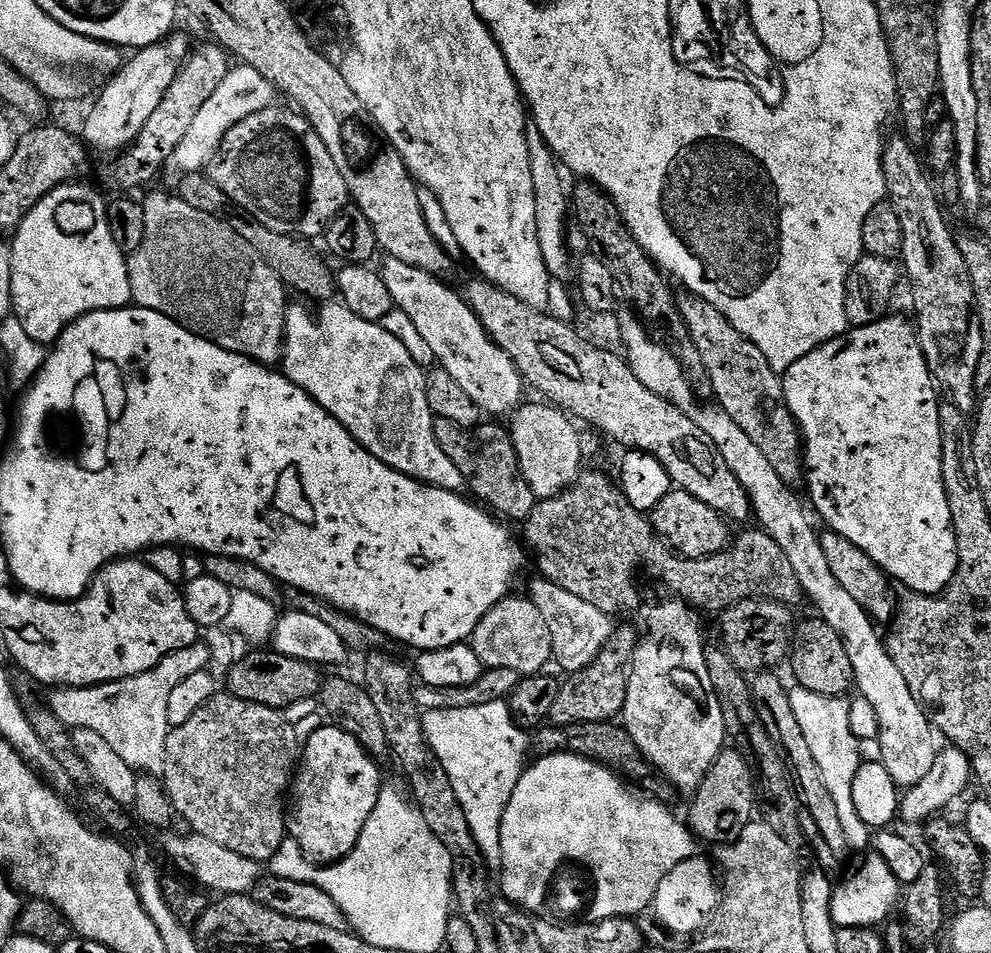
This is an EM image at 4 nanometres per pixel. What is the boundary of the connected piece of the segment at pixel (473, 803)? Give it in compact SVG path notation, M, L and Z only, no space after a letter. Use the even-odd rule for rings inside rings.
M495 700L494 702L486 702L482 706L470 706L469 708L455 708L454 710L434 710L433 712L424 712L422 719L424 721L424 733L428 739L428 745L434 750L434 754L438 758L438 762L446 770L446 774L450 778L451 786L454 788L454 794L458 798L458 802L462 806L462 810L465 811L466 820L470 824L470 830L472 831L472 837L475 840L475 844L478 846L480 852L485 858L485 865L494 872L498 872L501 868L502 862L502 848L501 846L501 826L502 818L504 817L504 811L506 806L510 802L510 794L514 794L514 786L518 786L520 781L520 775L524 773L526 767L526 759L524 755L527 754L528 748L530 752L530 736L525 729L521 728L517 724L516 719L512 716L512 711L508 709L507 703L504 700Z

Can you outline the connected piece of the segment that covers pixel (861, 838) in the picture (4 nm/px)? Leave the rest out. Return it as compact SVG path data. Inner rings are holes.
M799 686L789 691L788 697L790 706L794 706L794 715L798 717L798 726L802 726L802 735L814 754L814 762L818 762L818 770L822 770L826 790L830 790L830 798L834 798L834 810L838 810L838 822L840 829L844 831L844 837L853 849L866 847L870 830L866 822L862 822L862 817L854 806L854 778L862 759L859 752L860 740L854 738L854 730L850 730L849 701L838 696L814 694Z

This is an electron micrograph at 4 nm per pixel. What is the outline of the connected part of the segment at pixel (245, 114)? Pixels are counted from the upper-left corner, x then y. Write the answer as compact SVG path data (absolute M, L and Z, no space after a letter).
M247 66L229 67L226 78L222 78L221 84L218 85L218 90L214 90L214 95L204 103L202 110L198 110L190 130L186 130L186 136L182 138L182 142L178 142L170 161L171 167L176 167L177 173L180 174L204 172L225 134L238 122L250 118L250 114L271 107L274 102L272 95L272 83L262 78L258 70Z

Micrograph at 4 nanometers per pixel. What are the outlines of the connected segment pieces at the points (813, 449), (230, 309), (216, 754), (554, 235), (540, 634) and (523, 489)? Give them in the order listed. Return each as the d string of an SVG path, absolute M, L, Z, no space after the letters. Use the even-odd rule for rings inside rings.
M889 314L873 324L852 328L790 365L783 373L782 383L784 404L796 419L802 437L808 492L827 527L854 542L858 550L865 552L895 583L897 580L904 584L900 586L907 591L933 598L945 592L960 565L958 542L942 474L941 393L922 354L915 327Z
M152 192L148 197L143 197L142 203L146 218L146 238L142 238L142 246L138 246L138 250L127 257L133 301L139 307L154 310L166 318L178 321L182 327L189 328L196 336L206 338L234 354L248 356L252 360L258 361L259 364L275 365L275 360L277 363L284 354L284 317L286 305L289 303L289 293L286 291L285 284L278 278L278 274L266 262L266 258L262 258L262 254L258 250L254 250L254 246L250 246L250 242L246 242L246 238L242 238L242 234L235 232L231 224L222 222L210 214L202 214L202 210L190 206L190 202L183 200L178 194L172 193L171 196L168 192Z
M220 690L189 721L184 722L180 727L171 729L166 740L166 770L162 777L162 783L171 800L172 808L177 812L177 817L182 822L184 820L195 835L202 836L208 841L216 842L218 846L234 850L236 854L256 860L261 864L270 862L274 854L278 852L282 842L286 839L286 793L291 785L293 774L297 769L302 754L302 740L299 740L298 734L291 722L283 716L285 715L279 709L259 706L258 703L246 702L245 699L240 699L226 690Z
M534 126L526 130L527 150L530 152L530 172L534 185L535 222L538 229L539 246L547 264L549 275L555 279L566 280L571 277L570 260L566 246L566 218L570 216L570 198L567 187L564 188L559 161L550 150L541 132Z
M509 594L499 600L495 606L486 613L482 622L472 632L470 637L471 648L481 660L485 669L501 668L502 670L514 670L520 677L535 676L543 673L547 664L553 663L552 643L550 642L550 630L542 619L542 614L534 602L523 595Z
M437 419L436 437L442 450L446 450L446 458L458 466L467 491L472 491L471 495L481 505L487 506L505 521L523 522L536 508L536 495L534 490L530 490L530 482L522 478L522 466L518 466L518 454L514 450L511 431L507 427L499 428L496 425L499 423L488 423L492 424L481 422L474 428L463 428L449 420Z

